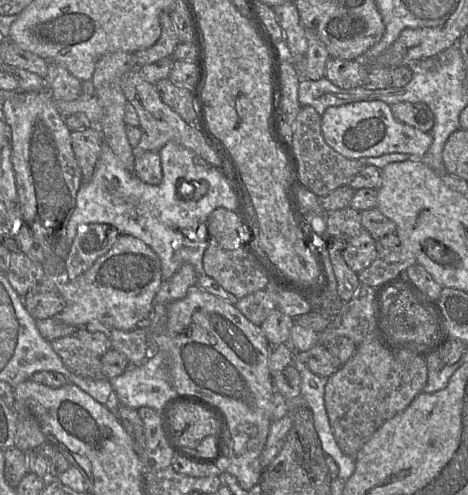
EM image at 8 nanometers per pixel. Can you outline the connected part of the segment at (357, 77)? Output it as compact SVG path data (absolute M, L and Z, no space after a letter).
M330 58L326 65L325 77L342 89L362 87L369 74L366 64L355 60Z

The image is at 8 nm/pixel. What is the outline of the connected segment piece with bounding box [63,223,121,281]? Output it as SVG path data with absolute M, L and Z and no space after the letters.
M109 224L80 225L65 261L63 280L74 280L89 270L99 257L113 247L120 235L120 232Z

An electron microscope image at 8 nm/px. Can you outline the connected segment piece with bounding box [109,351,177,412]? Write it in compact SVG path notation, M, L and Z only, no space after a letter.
M161 351L151 352L151 358L141 366L129 365L128 362L124 373L109 380L109 382L120 405L136 410L141 407L149 407L159 412L165 402L177 393L172 387L166 372L166 354Z

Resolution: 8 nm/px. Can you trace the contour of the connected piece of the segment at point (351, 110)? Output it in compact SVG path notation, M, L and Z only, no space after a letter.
M359 101L328 107L321 119L322 135L326 143L341 155L360 159L389 153L423 156L432 144L432 136L398 121L390 105L382 101Z

